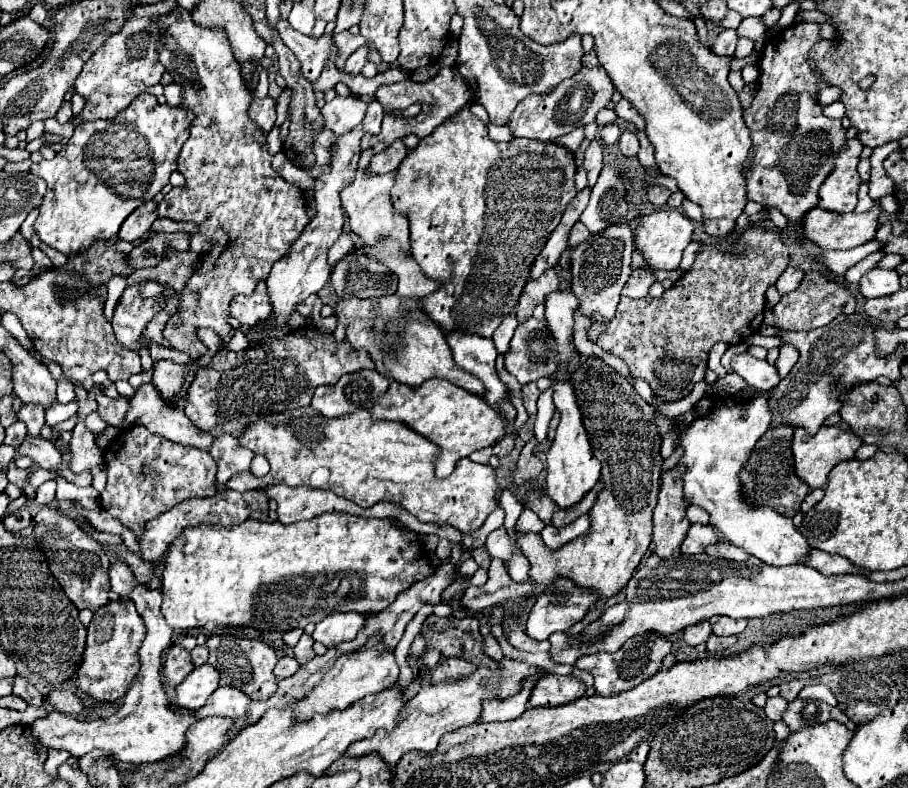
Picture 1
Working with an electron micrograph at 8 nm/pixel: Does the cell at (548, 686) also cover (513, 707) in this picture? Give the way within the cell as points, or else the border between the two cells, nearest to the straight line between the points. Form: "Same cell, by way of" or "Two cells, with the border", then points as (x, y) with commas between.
Two cells, with the border (529, 707), (530, 696), (532, 695), (532, 690), (536, 685), (537, 679), (540, 679), (541, 677), (547, 676), (549, 674)

